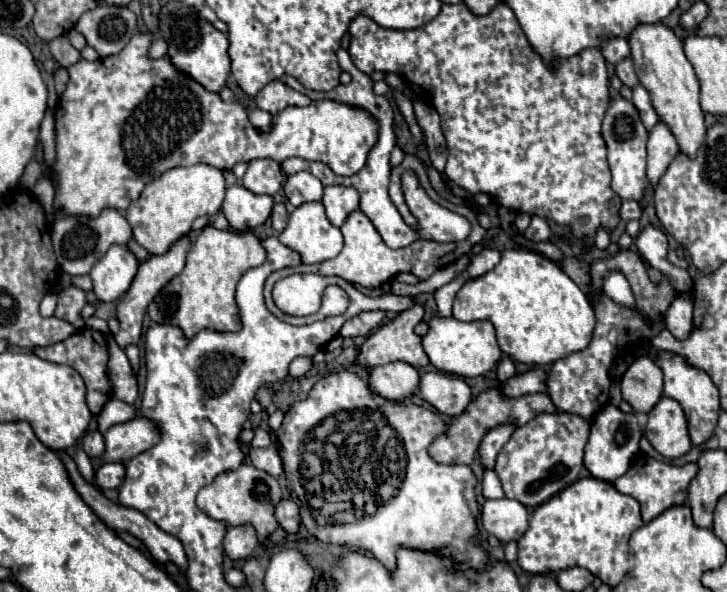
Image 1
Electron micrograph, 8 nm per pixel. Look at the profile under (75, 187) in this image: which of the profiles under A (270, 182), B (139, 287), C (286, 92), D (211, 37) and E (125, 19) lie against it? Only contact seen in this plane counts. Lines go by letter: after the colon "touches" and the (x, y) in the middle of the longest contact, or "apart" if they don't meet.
A: touches (265, 157)
B: apart
C: touches (293, 106)
D: touches (189, 77)
E: touches (121, 49)

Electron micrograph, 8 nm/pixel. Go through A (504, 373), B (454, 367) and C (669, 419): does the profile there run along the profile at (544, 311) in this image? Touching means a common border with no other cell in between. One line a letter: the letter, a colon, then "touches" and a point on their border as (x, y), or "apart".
A: touches (509, 357)
B: touches (489, 322)
C: apart

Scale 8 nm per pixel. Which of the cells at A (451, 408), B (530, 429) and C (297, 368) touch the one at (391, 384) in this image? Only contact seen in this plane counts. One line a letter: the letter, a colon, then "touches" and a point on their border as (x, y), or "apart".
A: touches (419, 383)
B: apart
C: apart

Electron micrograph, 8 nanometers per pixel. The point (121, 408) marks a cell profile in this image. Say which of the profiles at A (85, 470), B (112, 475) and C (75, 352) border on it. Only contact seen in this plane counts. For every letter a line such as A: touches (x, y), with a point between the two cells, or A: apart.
A: apart
B: apart
C: touches (105, 405)

